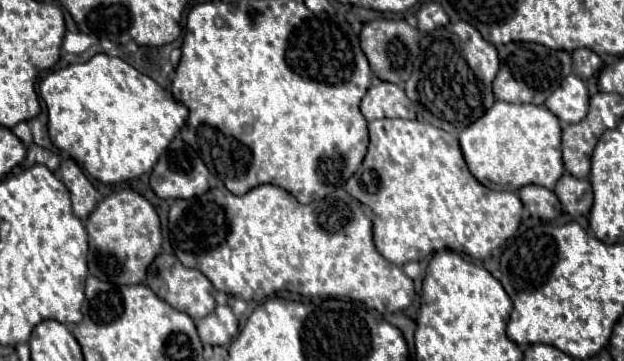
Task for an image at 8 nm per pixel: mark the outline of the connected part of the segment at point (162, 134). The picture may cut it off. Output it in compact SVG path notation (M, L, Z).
M105 53L93 55L87 63L75 63L45 75L39 83L39 93L47 103L51 141L59 149L67 151L93 179L101 183L119 183L151 173L155 161L167 149L189 113L183 103L179 105L169 97L151 77L139 73L123 59Z

